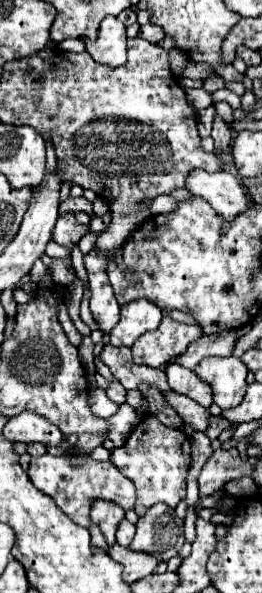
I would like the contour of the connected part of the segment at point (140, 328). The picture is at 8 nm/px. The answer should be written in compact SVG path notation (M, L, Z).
M133 300L127 306L121 306L121 320L111 330L113 346L133 346L133 342L159 326L163 312L149 300Z

